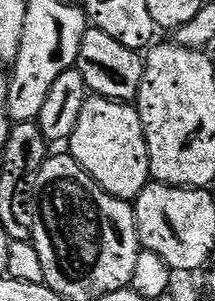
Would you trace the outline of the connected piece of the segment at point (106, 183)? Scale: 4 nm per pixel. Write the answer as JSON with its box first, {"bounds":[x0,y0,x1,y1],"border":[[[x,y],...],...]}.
{"bounds":[67,98,149,200],"border":[[[86,98],[83,113],[73,134],[67,140],[68,154],[80,170],[88,173],[104,191],[120,199],[136,200],[137,194],[149,184],[149,150],[145,140],[145,130],[141,124],[141,114],[136,106],[125,101]]]}

